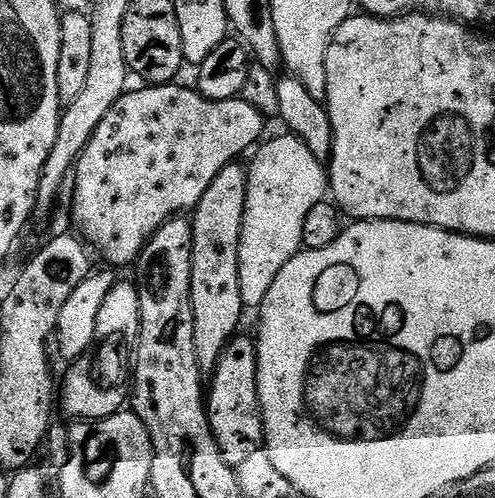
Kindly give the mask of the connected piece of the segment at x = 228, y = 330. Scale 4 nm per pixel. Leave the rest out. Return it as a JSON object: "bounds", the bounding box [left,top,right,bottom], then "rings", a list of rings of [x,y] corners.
{"bounds":[192,162,248,373],"rings":[[[235,162],[224,166],[212,186],[204,190],[204,198],[192,209],[192,338],[196,342],[198,367],[203,373],[213,373],[220,362],[220,354],[228,342],[239,335],[244,305],[240,298],[240,234],[244,222],[244,202],[248,198],[248,168],[245,163]]]}

